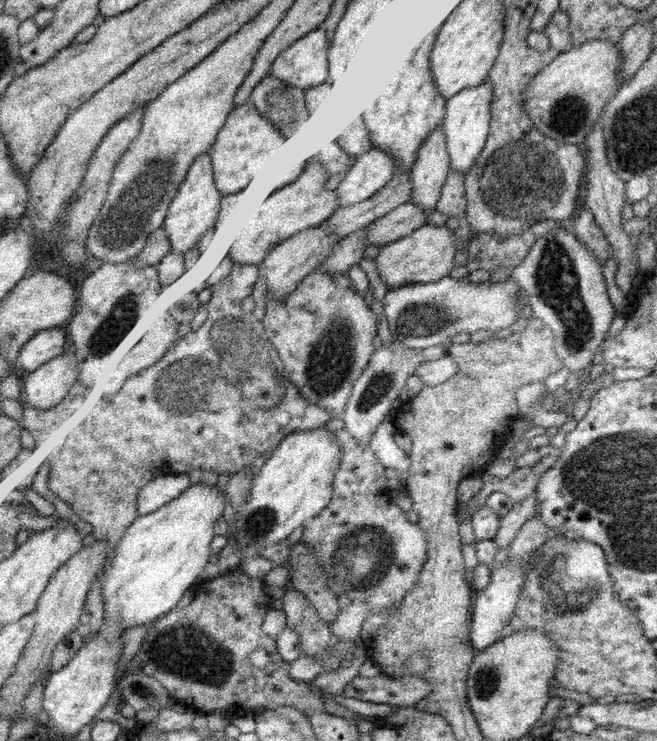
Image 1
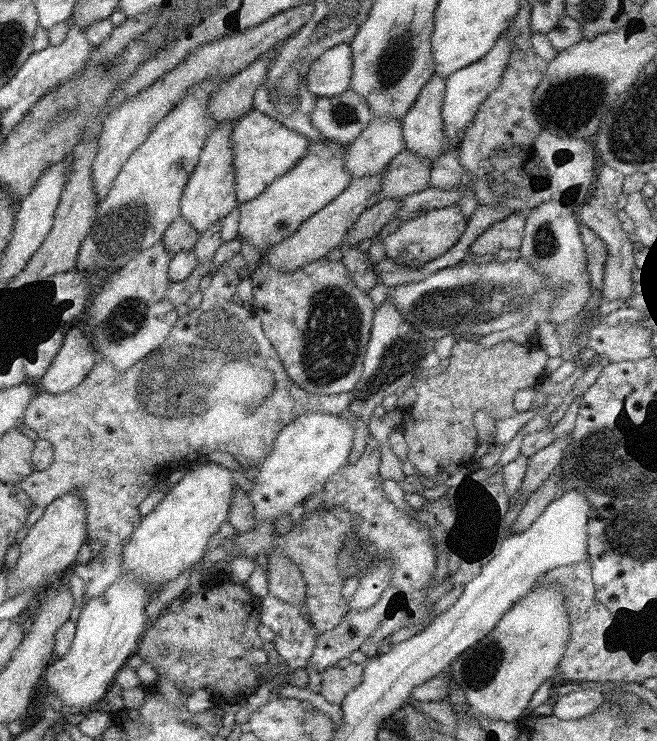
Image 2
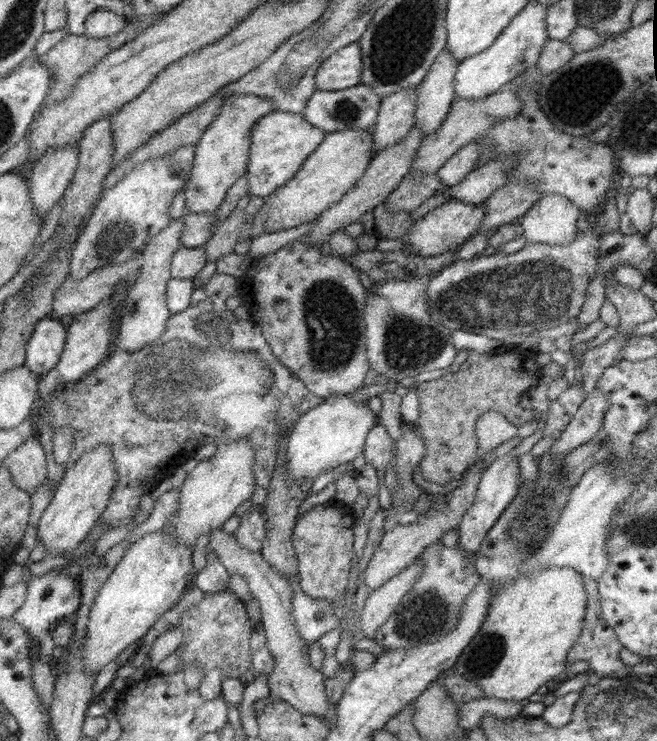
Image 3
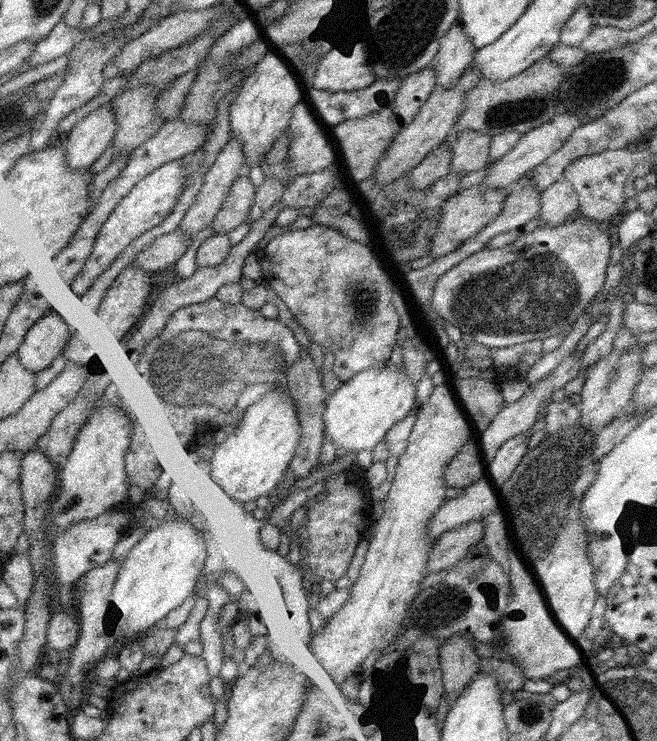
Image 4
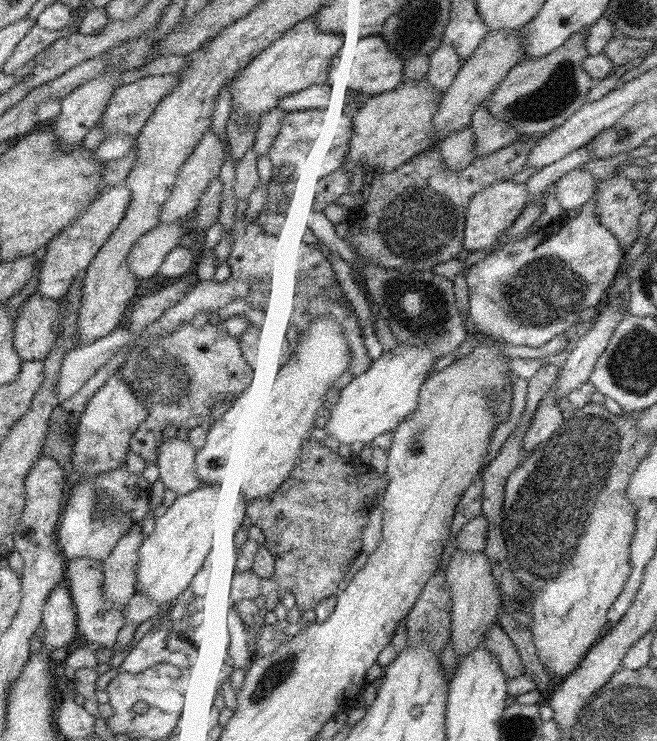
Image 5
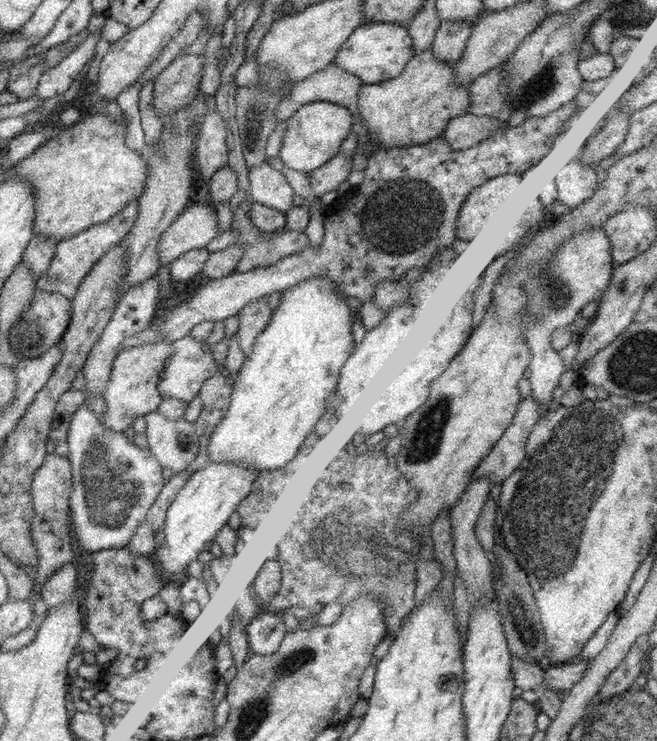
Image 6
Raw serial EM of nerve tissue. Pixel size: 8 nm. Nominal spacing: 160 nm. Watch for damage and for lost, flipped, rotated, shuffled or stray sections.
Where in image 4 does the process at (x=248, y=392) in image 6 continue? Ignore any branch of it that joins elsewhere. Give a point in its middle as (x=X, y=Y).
(x=253, y=458)

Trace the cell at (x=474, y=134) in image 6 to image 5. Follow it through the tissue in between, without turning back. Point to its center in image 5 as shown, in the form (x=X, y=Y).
(x=456, y=150)

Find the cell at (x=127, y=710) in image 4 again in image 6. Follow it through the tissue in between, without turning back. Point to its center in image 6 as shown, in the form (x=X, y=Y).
(x=180, y=700)

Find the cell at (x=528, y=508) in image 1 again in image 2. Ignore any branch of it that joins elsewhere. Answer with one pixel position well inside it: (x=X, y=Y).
(x=546, y=461)

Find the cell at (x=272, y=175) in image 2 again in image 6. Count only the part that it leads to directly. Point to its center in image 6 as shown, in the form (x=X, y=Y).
(x=313, y=135)

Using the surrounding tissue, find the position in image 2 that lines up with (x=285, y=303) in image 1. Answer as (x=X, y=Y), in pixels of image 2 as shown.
(x=279, y=298)

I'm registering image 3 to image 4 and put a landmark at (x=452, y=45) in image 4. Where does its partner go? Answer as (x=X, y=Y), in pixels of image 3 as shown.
(x=451, y=47)

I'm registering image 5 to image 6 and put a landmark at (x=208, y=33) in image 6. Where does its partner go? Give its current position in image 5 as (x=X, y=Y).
(x=207, y=38)

